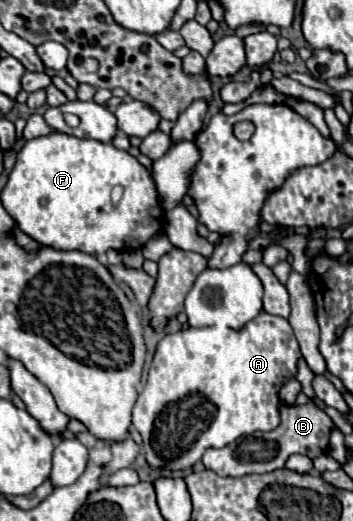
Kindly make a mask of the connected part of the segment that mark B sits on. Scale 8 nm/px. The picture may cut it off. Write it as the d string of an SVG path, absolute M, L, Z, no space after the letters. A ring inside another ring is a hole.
M308 402L304 406L296 404L282 404L280 408L280 424L278 428L270 432L254 432L250 436L240 436L238 440L230 442L228 446L220 450L206 450L202 462L208 470L216 472L218 476L246 476L246 474L264 474L278 468L284 468L286 460L292 454L304 454L308 458L316 458L328 452L330 444L330 428L332 428L330 416L320 410L314 402Z

